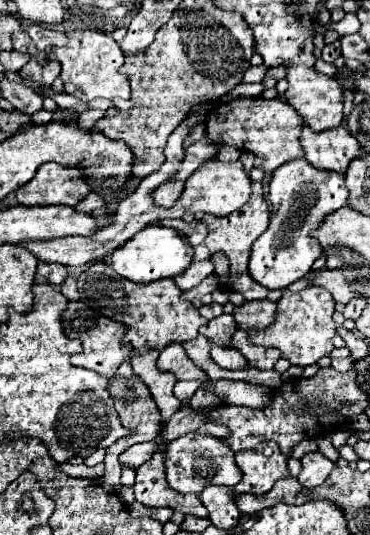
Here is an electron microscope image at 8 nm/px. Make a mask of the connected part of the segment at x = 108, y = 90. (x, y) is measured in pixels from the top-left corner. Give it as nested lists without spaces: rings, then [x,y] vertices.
[[[76,30],[68,32],[68,44],[64,48],[50,48],[48,60],[56,60],[62,66],[60,78],[64,82],[64,92],[72,94],[84,102],[94,98],[130,98],[130,84],[126,76],[118,72],[124,64],[124,52],[116,44],[116,40],[104,32],[96,30]]]

